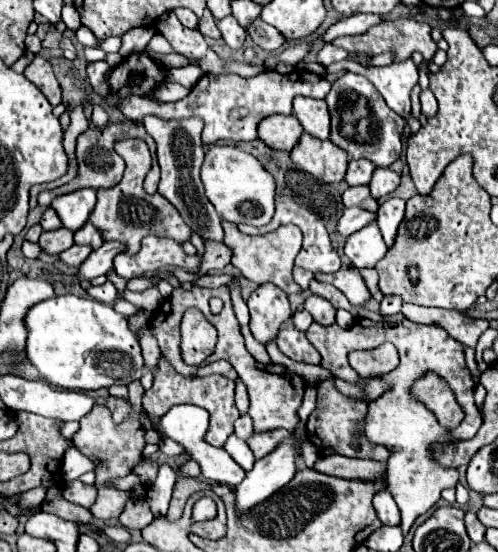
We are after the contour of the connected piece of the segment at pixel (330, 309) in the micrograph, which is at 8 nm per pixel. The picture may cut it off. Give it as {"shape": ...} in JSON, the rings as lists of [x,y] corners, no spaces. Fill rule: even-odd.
{"shape":[[[309,296],[305,300],[305,308],[311,312],[313,320],[319,322],[321,326],[329,326],[335,322],[335,312],[337,312],[335,306],[321,296]]]}

